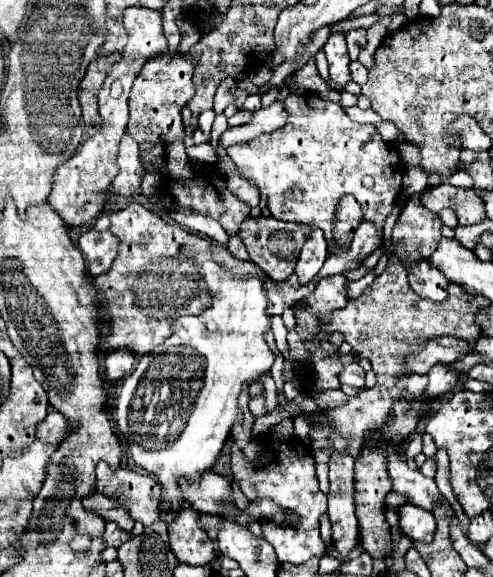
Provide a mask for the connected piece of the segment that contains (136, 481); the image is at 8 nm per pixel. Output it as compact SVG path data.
M104 461L98 463L96 469L96 491L110 495L114 491L124 493L122 505L130 509L130 515L144 525L152 525L160 519L160 505L162 505L162 491L160 483L152 475L142 475L132 469L120 467L112 471Z

